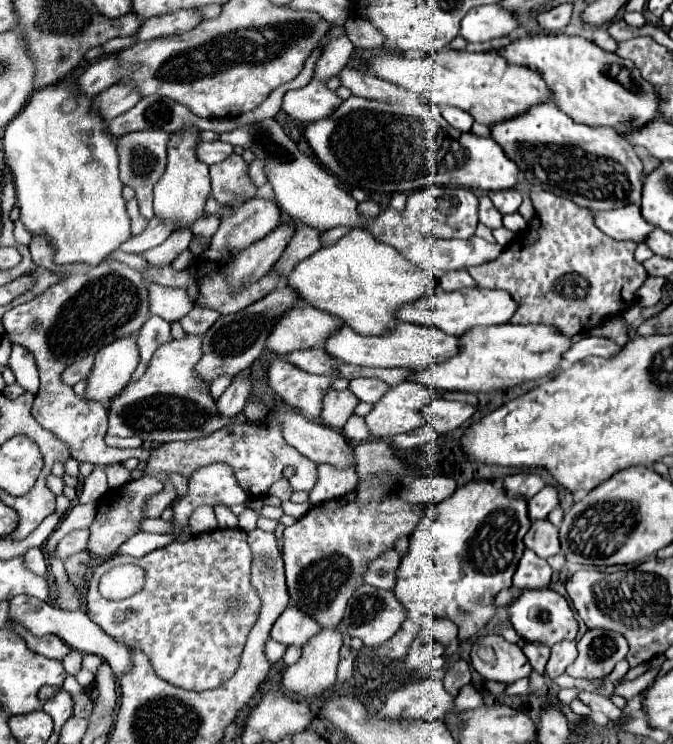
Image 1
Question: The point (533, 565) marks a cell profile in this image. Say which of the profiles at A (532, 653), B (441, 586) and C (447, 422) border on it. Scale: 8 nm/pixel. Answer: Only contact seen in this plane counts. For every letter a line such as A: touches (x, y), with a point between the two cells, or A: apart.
A: apart
B: touches (516, 567)
C: apart

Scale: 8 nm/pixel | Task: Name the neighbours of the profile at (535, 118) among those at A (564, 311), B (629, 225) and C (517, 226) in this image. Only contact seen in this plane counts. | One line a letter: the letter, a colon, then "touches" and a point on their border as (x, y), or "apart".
A: touches (561, 196)
B: touches (615, 207)
C: apart

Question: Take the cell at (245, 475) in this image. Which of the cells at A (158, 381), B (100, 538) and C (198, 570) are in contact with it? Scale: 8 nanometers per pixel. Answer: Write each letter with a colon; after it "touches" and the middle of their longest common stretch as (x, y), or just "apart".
A: touches (195, 437)
B: touches (154, 494)
C: apart

